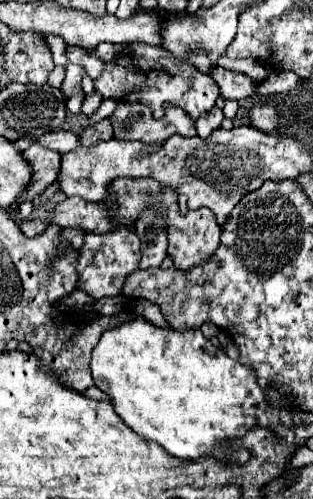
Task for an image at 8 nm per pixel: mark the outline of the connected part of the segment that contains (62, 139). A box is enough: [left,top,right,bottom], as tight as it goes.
[38,130,80,154]

